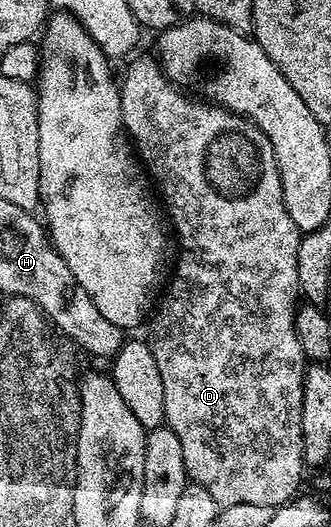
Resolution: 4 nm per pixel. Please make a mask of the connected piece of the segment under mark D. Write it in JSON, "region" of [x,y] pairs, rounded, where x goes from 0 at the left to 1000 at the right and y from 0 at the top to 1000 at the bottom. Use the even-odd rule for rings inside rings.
{"region":[[[462,106],[414,108],[390,118],[396,123],[384,127],[381,140],[372,146],[366,140],[363,146],[369,241],[399,262],[402,281],[438,326],[495,383],[498,402],[532,444],[535,471],[538,465],[550,471],[541,480],[535,474],[520,524],[474,573],[471,592],[462,596],[465,611],[462,602],[450,611],[456,617],[447,653],[471,681],[471,696],[483,702],[483,721],[495,727],[495,806],[498,812],[532,818],[532,833],[544,833],[556,848],[565,907],[583,918],[616,924],[616,932],[628,932],[628,939],[653,947],[662,962],[713,954],[773,954],[773,962],[861,958],[864,953],[888,949],[909,930],[900,926],[912,920],[912,890],[918,892],[924,882],[918,825],[906,818],[906,772],[918,765],[918,704],[931,683],[909,664],[906,643],[897,641],[888,619],[891,588],[906,571],[894,529],[894,476],[906,469],[906,438],[894,423],[882,423],[870,393],[858,393],[858,362],[834,294],[798,249],[773,243],[764,230],[665,199],[613,195],[607,190],[583,192],[580,186],[559,184],[550,178],[559,175],[489,137],[486,121]]]}

